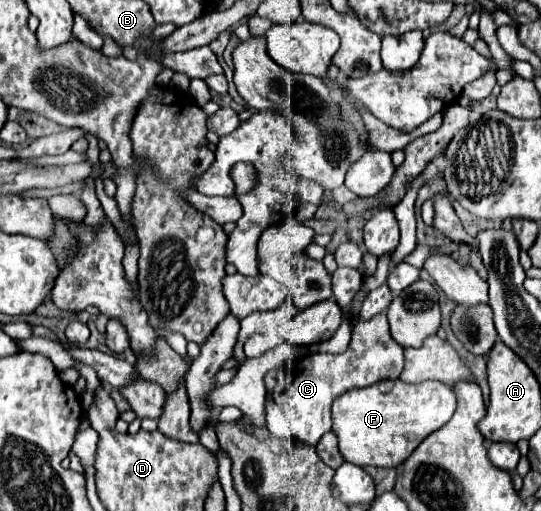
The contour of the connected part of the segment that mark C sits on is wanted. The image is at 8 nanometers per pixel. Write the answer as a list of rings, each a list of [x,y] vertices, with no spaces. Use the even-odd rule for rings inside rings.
[[[380,313],[368,321],[358,319],[352,331],[350,347],[340,355],[330,353],[314,353],[298,363],[294,363],[292,371],[286,375],[284,371],[284,385],[278,393],[274,393],[274,401],[282,407],[286,421],[290,421],[292,435],[306,443],[316,445],[320,437],[330,431],[330,405],[332,401],[354,389],[354,387],[368,387],[384,379],[396,379],[404,365],[404,349],[396,345],[388,331],[386,313]]]

